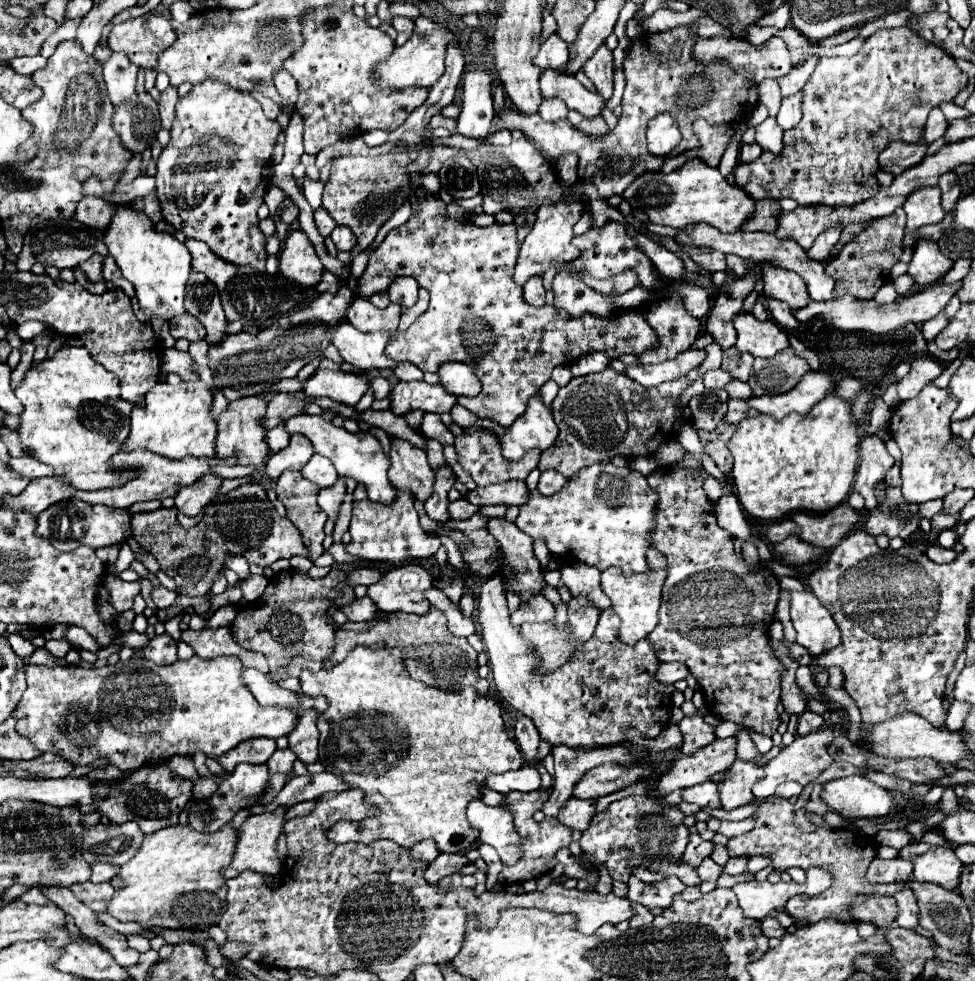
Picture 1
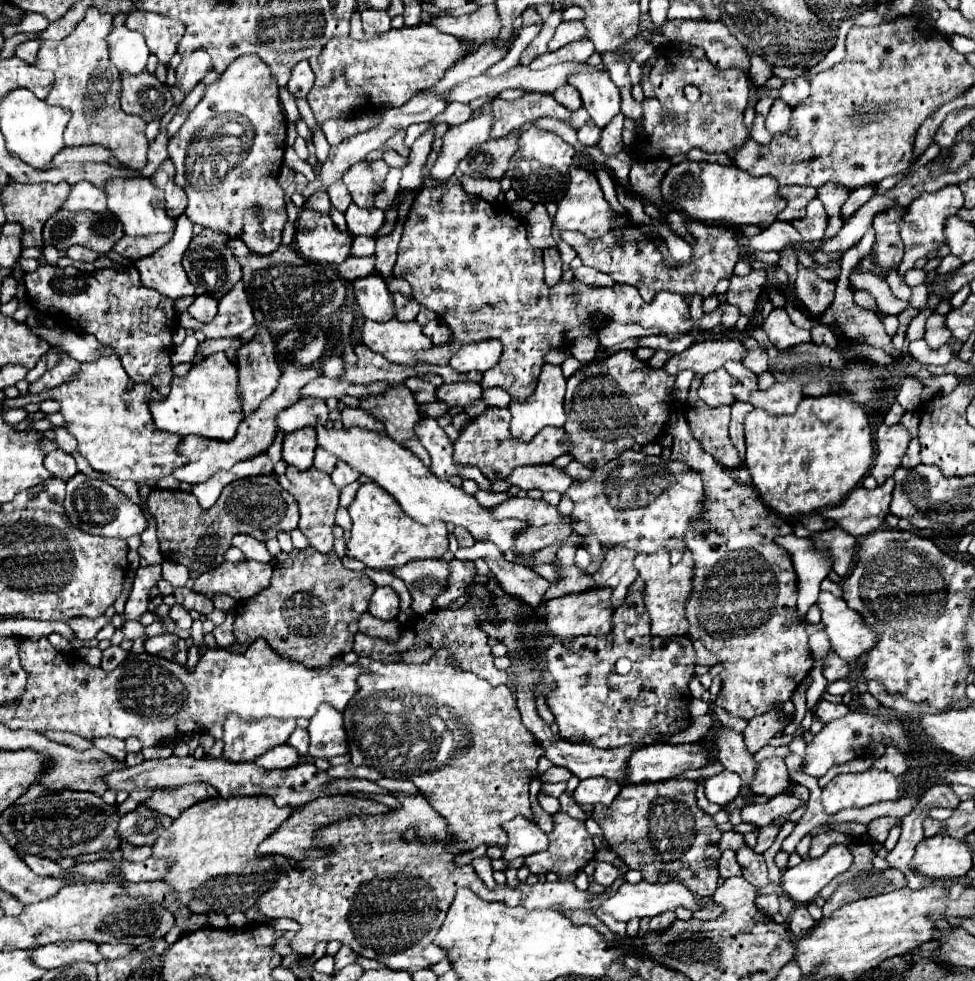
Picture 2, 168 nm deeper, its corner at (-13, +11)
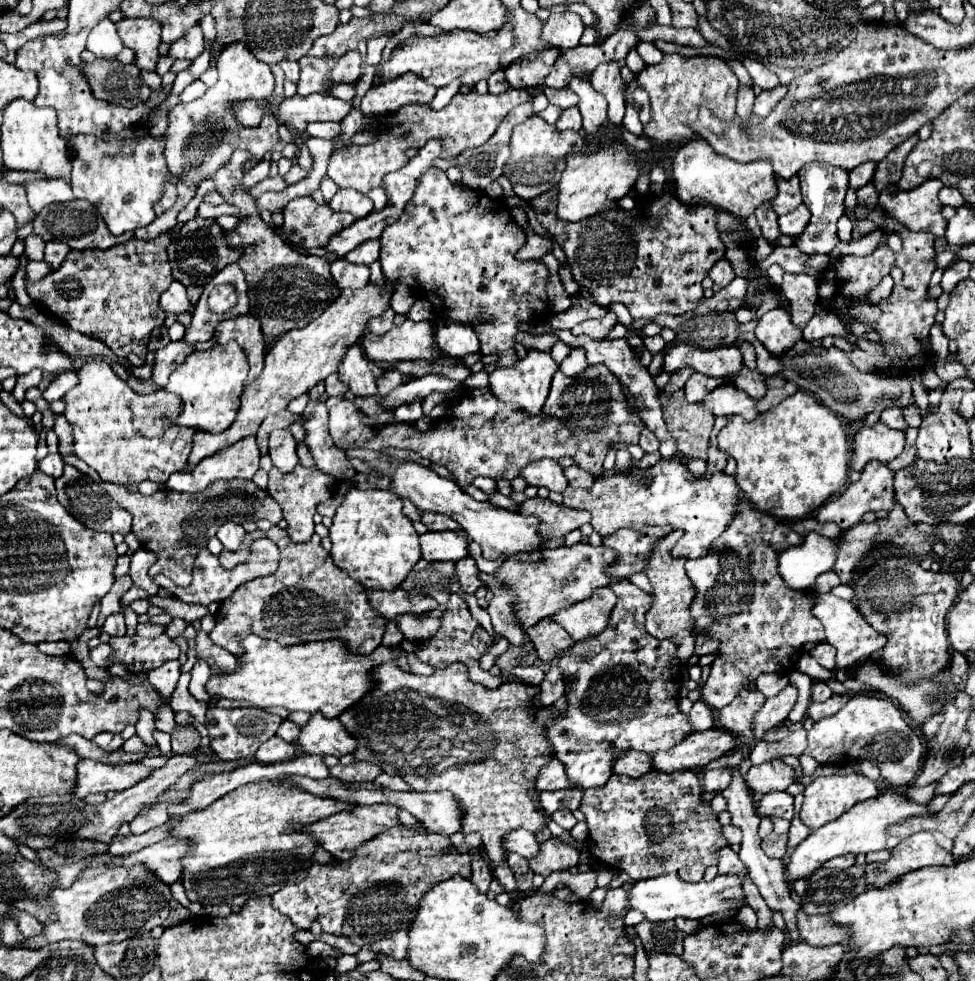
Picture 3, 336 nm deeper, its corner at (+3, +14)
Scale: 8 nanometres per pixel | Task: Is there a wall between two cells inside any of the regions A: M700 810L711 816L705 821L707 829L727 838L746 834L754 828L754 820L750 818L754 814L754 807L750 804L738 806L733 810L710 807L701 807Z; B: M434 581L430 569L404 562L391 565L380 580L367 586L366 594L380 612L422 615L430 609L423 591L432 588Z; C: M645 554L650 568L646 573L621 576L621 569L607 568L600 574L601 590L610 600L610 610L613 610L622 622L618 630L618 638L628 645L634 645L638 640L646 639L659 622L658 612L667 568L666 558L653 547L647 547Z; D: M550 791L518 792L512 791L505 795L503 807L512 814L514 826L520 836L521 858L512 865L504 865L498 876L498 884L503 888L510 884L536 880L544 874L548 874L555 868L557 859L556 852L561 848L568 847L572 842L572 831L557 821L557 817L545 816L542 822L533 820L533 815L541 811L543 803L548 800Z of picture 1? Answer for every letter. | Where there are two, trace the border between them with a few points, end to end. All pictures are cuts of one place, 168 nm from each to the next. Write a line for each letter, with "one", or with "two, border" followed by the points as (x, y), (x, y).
A: two, border (711, 817), (727, 820), (749, 818)
B: one
C: one
D: one

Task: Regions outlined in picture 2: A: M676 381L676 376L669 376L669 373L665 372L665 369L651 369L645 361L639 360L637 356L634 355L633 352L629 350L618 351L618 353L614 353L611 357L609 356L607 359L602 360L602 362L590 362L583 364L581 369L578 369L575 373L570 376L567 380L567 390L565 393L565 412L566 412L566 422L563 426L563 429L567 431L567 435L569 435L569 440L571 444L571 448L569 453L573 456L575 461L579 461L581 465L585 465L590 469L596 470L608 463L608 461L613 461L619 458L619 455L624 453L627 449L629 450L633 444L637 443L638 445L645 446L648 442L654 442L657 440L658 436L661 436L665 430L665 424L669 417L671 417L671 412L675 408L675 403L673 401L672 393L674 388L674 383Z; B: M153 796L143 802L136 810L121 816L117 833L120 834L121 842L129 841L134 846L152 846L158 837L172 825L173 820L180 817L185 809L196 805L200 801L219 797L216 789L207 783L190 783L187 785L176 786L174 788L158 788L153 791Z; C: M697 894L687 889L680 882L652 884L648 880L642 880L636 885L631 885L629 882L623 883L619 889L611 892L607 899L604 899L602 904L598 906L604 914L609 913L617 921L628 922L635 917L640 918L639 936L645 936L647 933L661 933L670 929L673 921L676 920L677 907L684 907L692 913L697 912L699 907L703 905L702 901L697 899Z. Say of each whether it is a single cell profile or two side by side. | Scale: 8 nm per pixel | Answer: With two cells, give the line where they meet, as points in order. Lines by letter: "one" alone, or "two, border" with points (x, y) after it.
A: one
B: two, border (143, 805), (145, 804), (153, 811), (161, 812), (173, 819)
C: two, border (674, 912), (668, 910), (654, 916), (644, 916), (640, 920)

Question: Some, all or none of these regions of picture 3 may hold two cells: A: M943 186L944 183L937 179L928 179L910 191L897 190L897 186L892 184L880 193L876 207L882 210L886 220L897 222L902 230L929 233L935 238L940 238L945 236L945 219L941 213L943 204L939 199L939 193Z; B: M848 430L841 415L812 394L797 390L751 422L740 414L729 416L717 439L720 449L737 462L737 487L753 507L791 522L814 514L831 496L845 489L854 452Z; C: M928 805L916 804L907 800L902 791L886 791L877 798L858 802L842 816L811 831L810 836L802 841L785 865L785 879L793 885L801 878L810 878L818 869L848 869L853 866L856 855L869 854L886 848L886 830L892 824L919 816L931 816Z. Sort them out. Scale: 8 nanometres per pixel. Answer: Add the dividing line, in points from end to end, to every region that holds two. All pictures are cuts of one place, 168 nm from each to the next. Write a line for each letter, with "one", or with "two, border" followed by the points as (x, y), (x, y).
A: one
B: one
C: two, border (855, 855), (853, 853), (837, 855), (827, 860), (821, 868)

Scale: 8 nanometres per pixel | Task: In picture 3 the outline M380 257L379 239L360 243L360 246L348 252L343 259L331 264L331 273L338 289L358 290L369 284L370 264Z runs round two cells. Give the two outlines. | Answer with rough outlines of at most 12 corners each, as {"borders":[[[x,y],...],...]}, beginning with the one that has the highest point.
{"borders":[[[379,239],[360,243],[343,261],[366,265],[380,257]],[[338,259],[331,273],[338,289],[369,284],[369,266]]]}

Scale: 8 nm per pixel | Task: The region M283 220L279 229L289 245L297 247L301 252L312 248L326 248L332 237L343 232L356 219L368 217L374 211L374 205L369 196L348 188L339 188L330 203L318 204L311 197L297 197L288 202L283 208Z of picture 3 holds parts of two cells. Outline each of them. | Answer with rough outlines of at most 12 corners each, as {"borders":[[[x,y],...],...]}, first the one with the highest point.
{"borders":[[[339,188],[329,206],[356,219],[374,211],[369,196]],[[293,198],[279,231],[301,252],[326,248],[356,220],[329,203]]]}

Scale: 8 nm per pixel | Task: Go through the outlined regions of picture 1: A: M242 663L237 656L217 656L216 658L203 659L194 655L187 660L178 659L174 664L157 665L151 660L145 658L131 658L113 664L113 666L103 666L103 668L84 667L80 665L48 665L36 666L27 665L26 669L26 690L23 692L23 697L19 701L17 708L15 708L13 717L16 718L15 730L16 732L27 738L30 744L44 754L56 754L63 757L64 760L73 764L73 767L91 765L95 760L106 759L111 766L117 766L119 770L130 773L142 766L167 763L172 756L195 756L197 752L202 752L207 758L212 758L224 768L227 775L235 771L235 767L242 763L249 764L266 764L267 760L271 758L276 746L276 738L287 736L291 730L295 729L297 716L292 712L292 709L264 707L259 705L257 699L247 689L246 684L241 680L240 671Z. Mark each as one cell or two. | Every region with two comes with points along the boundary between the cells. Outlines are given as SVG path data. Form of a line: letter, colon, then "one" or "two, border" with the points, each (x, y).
A: two, border (274, 739), (266, 736), (245, 739), (215, 758)

